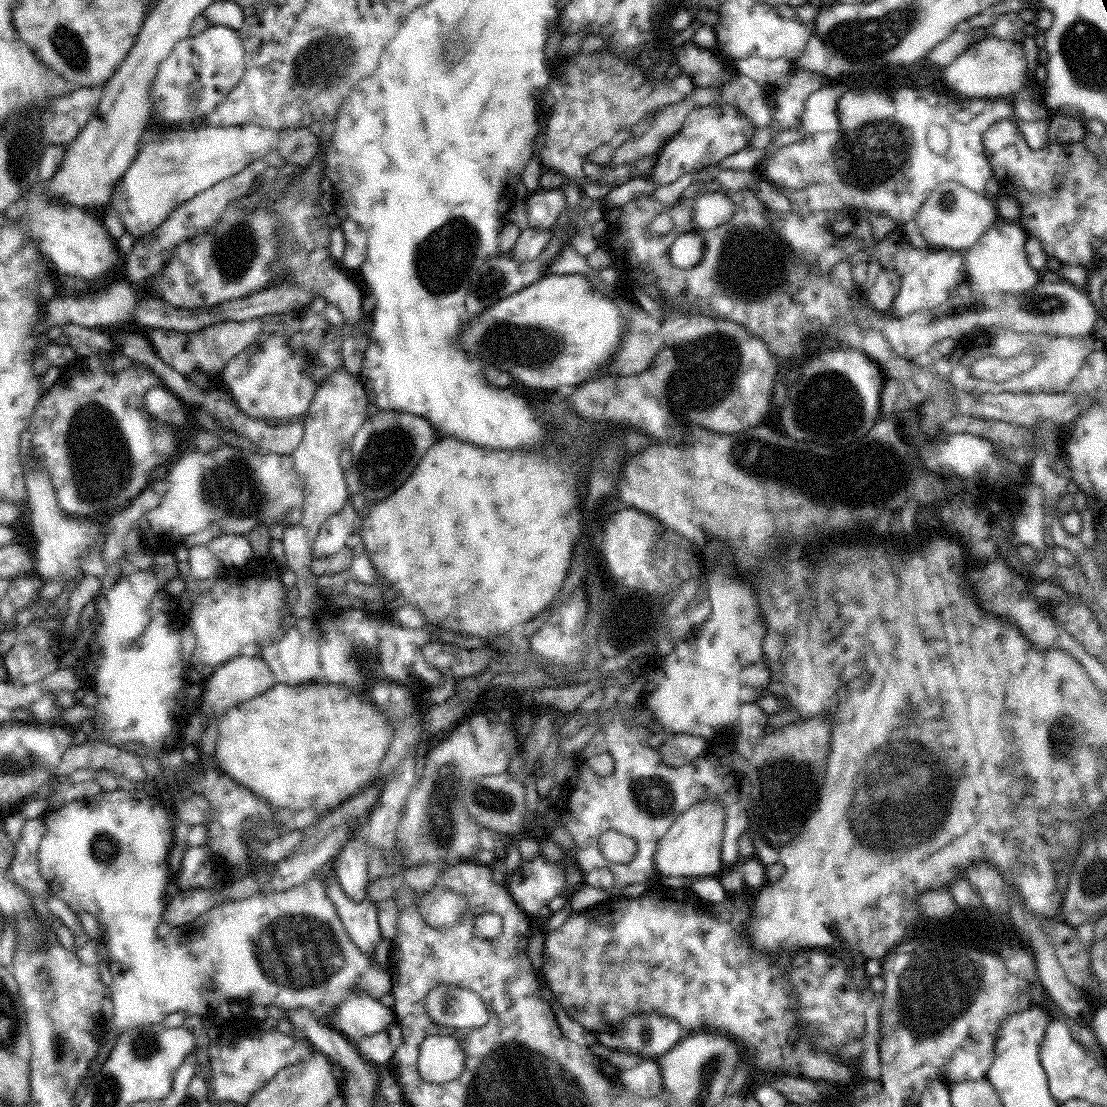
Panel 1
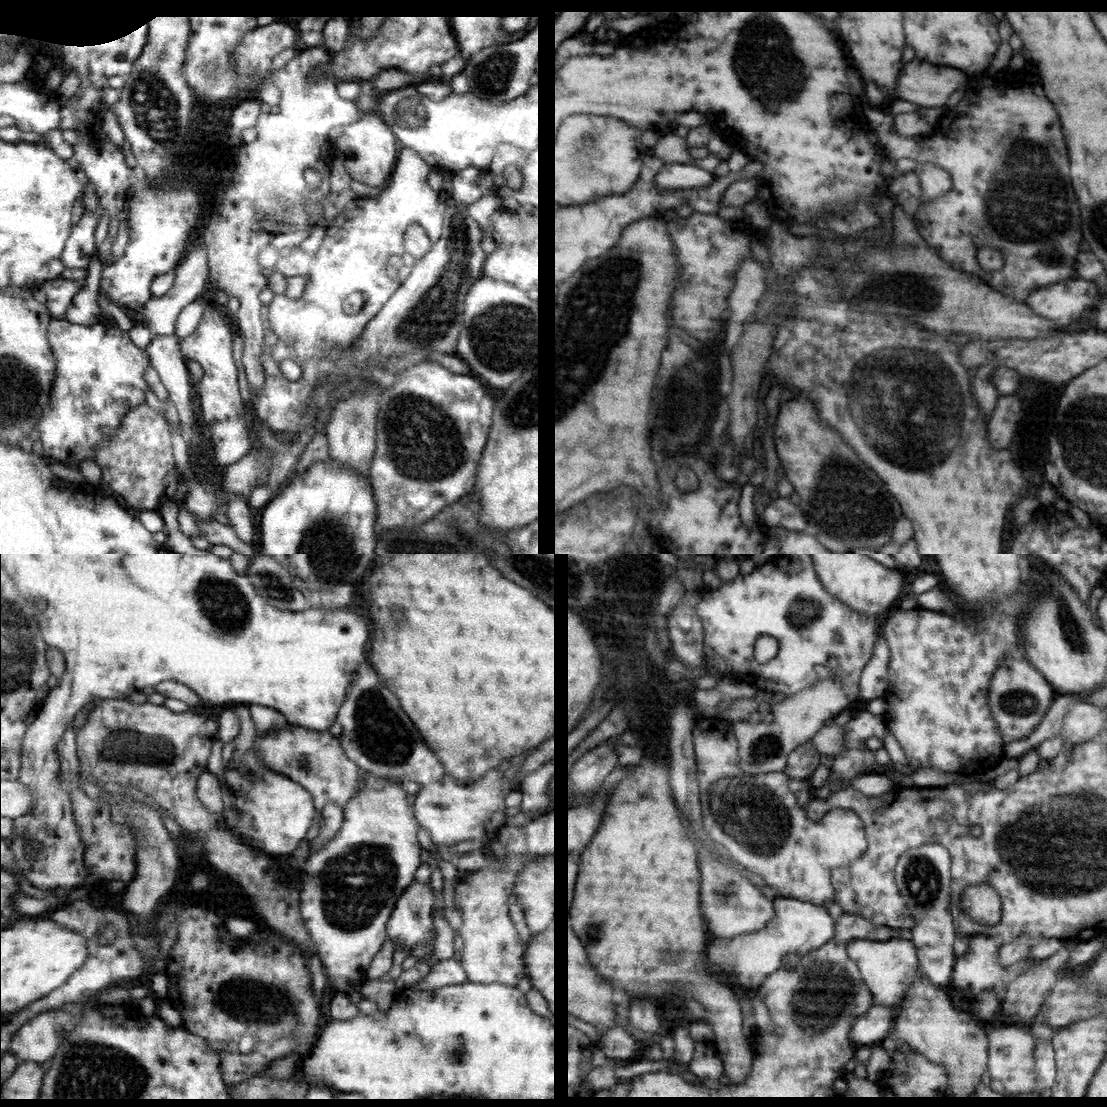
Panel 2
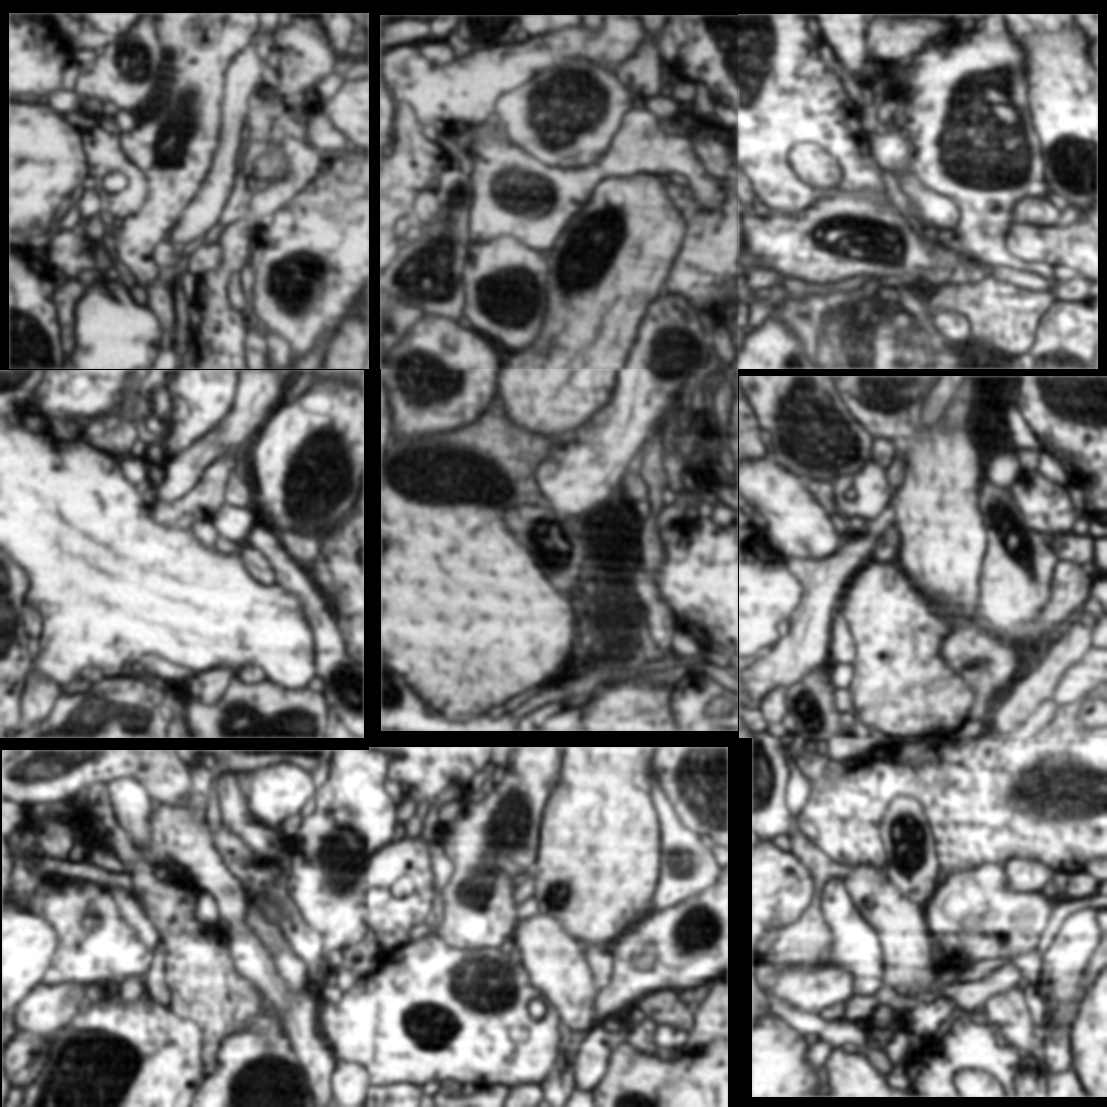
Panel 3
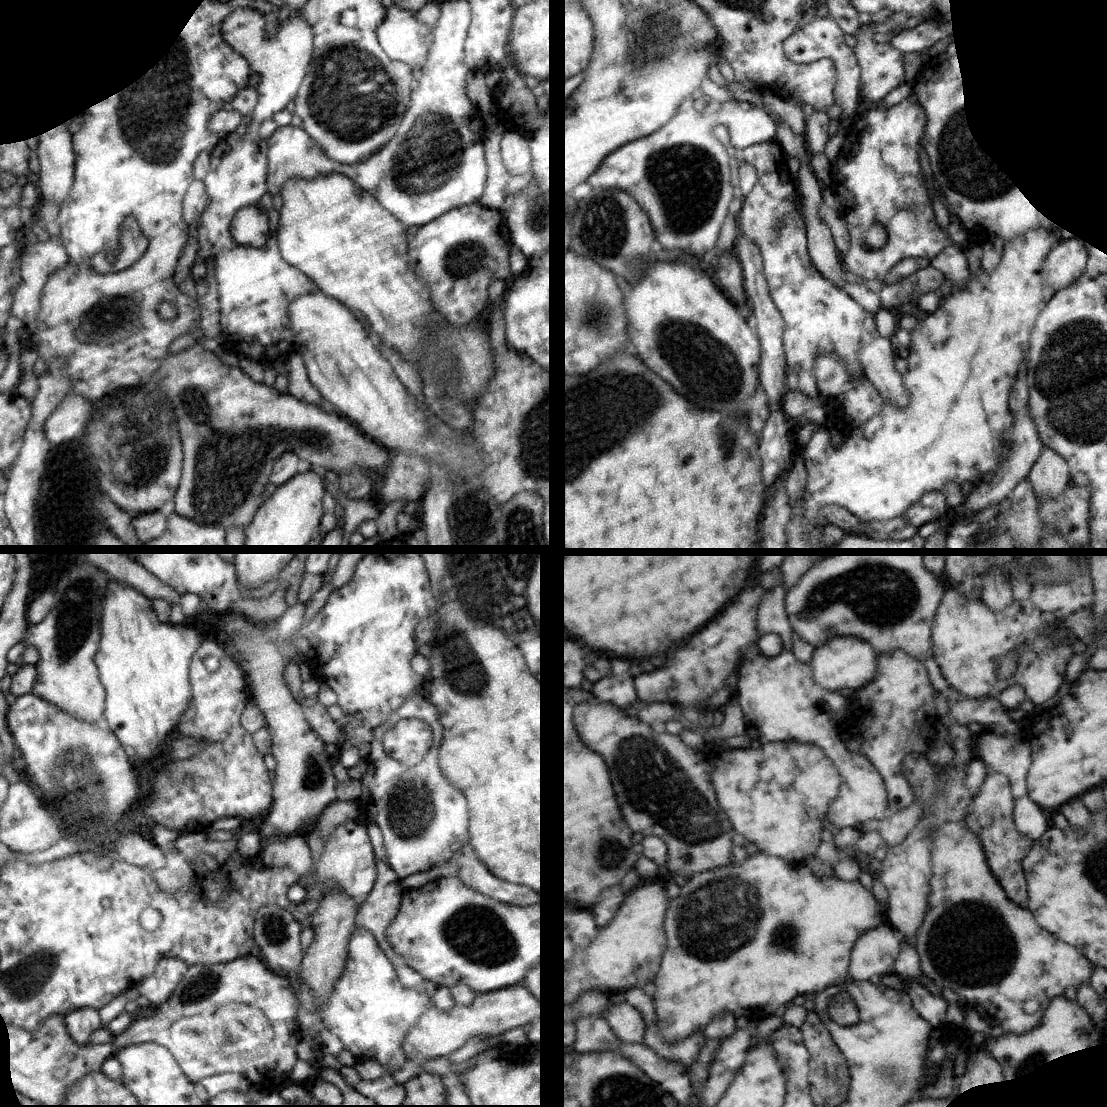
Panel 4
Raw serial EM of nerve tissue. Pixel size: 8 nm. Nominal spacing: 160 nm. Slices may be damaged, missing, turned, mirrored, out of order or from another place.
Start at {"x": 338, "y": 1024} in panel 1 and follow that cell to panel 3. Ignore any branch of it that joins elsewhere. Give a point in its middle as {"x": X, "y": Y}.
{"x": 855, "y": 948}

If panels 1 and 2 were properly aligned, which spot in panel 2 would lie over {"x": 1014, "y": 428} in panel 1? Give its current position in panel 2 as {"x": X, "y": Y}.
{"x": 605, "y": 164}

